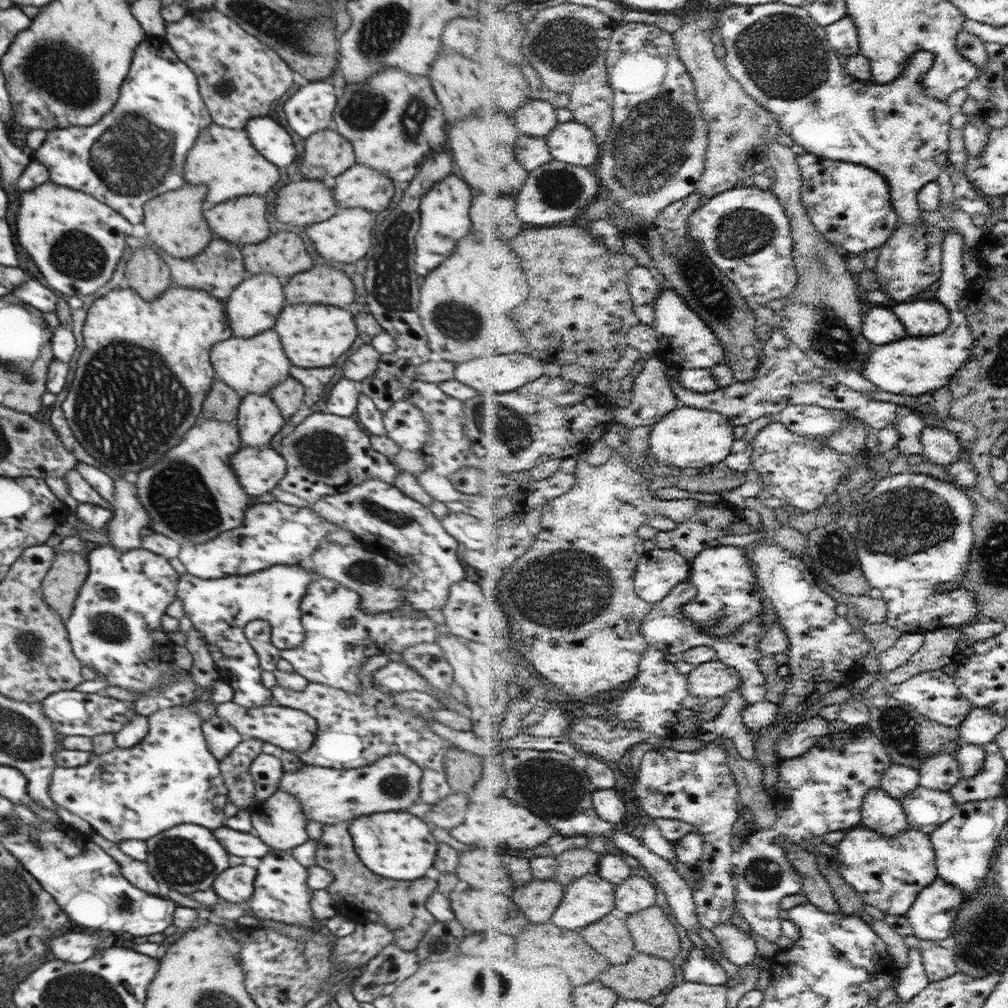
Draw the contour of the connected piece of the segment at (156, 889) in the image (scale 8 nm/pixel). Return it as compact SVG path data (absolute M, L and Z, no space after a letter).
M92 833L90 839L100 848L104 849L118 864L120 864L122 876L136 888L144 889L153 895L162 895L163 889L159 882L150 874L147 861L136 860L125 852L122 852L115 842L112 842L96 833Z

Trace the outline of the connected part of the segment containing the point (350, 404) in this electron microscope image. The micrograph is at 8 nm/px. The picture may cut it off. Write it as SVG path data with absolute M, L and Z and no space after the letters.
M340 376L339 381L330 390L326 410L333 415L354 417L360 394L359 382Z

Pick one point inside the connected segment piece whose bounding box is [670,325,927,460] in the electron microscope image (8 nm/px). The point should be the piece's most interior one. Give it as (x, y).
(789, 376)

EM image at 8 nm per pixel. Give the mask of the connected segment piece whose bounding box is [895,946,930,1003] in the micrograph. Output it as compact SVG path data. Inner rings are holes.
M920 946L911 950L910 964L903 969L901 979L896 986L900 1002L907 1003L914 1000L918 994L928 988L927 968Z

